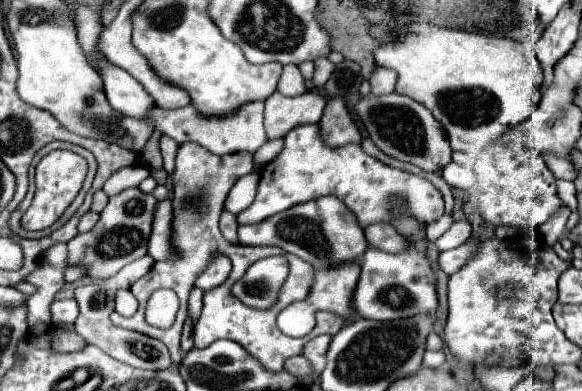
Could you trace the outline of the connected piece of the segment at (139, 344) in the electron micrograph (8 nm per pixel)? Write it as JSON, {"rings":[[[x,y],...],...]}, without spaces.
{"rings":[[[146,255],[142,261],[134,261],[132,265],[124,267],[116,277],[110,277],[102,283],[92,283],[92,285],[82,285],[74,289],[74,297],[80,305],[80,315],[76,319],[76,331],[90,343],[100,347],[104,353],[108,353],[110,357],[128,363],[132,367],[140,367],[140,369],[152,369],[152,371],[162,371],[172,367],[172,359],[170,353],[166,349],[164,343],[156,341],[156,339],[142,339],[142,335],[134,333],[134,331],[124,331],[118,329],[110,323],[110,313],[114,309],[114,295],[116,289],[128,289],[134,281],[138,281],[150,267],[154,265],[154,261],[150,261],[150,255]]]}

